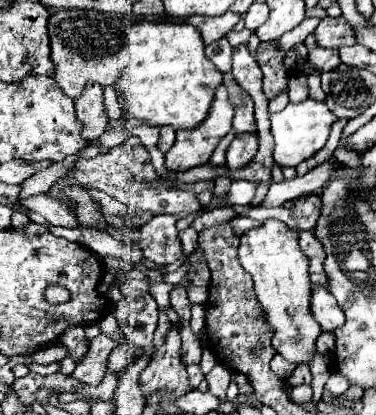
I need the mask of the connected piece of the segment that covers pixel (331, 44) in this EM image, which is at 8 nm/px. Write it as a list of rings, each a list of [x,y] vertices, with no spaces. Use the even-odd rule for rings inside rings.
[[[324,17],[318,25],[318,29],[314,32],[318,47],[334,48],[342,47],[342,45],[354,45],[354,31],[348,29],[344,25],[344,17],[339,18]],[[346,39],[352,39],[352,43],[346,43]]]

